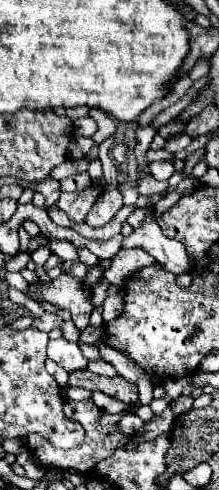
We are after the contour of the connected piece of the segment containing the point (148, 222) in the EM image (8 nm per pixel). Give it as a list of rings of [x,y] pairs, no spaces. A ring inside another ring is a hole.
[[[149,202],[145,206],[147,216],[143,220],[143,224],[133,230],[125,240],[123,240],[123,248],[143,248],[147,250],[165,270],[173,272],[173,274],[183,274],[191,268],[191,260],[185,252],[185,246],[179,240],[167,240],[157,224],[157,216],[155,216],[155,204]]]

